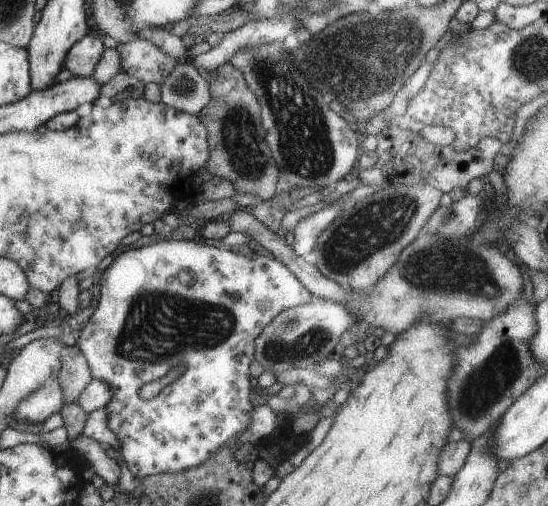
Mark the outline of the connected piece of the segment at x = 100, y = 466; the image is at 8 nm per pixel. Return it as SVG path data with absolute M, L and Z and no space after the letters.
M81 434L70 447L74 447L76 451L82 453L94 473L102 477L108 486L118 483L118 478L120 477L118 464L106 455L100 447L100 443Z

